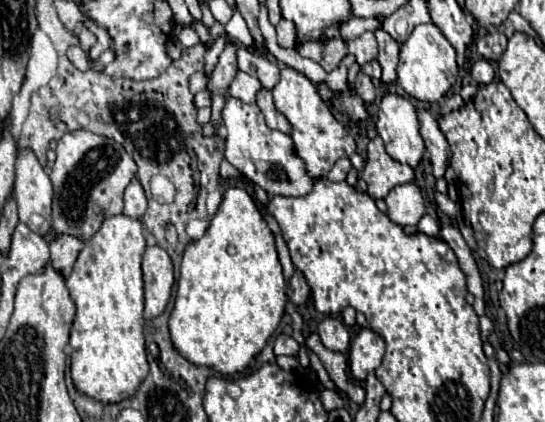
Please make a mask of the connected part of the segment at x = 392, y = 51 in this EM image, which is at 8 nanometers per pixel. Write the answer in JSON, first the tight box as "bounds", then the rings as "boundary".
{"bounds":[376,30,400,84],"boundary":[[[376,30],[376,40],[380,46],[380,54],[378,54],[378,62],[382,68],[380,80],[382,84],[392,84],[396,82],[396,66],[398,66],[398,52],[400,52],[398,44],[384,30]]]}

